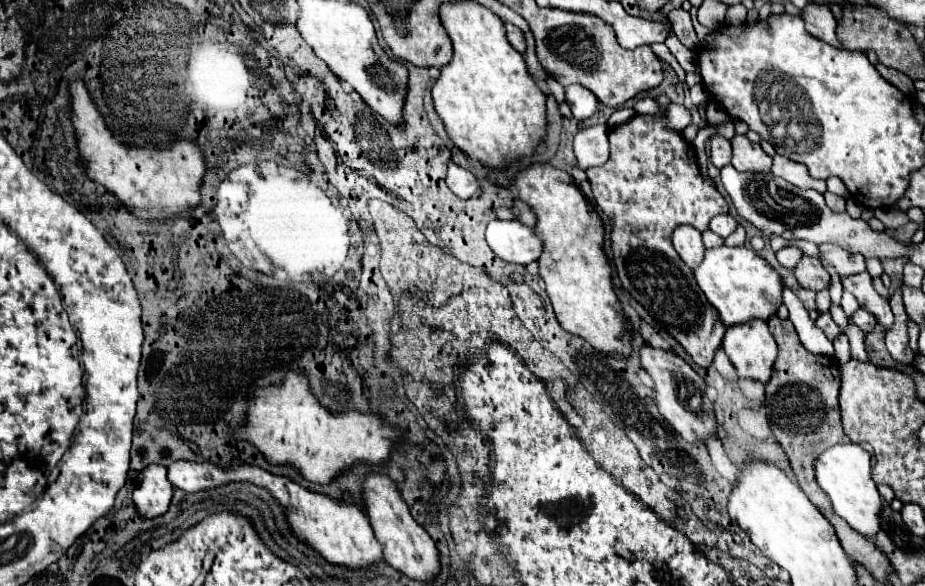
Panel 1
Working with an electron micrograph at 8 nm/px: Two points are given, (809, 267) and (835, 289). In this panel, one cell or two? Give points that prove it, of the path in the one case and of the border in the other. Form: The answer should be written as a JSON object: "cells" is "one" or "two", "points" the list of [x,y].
{"cells":"two","points":[[821,262],[821,264],[826,268],[829,275],[831,275],[831,284],[828,290]]}

